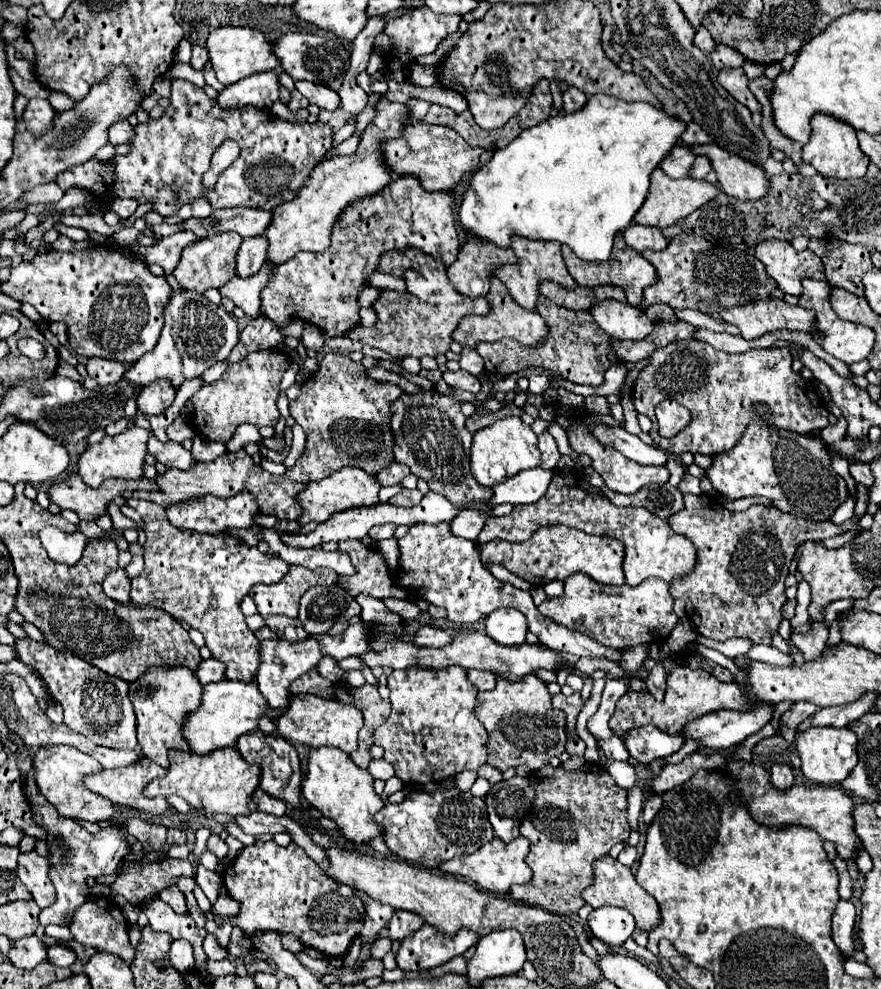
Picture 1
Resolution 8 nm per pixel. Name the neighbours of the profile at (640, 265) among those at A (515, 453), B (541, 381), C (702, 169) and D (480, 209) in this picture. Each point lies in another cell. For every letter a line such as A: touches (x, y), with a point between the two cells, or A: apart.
A: apart
B: apart
C: apart
D: touches (590, 260)

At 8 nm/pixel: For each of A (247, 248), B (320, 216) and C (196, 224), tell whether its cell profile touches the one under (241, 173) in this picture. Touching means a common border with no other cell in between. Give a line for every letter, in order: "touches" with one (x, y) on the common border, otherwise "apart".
A: apart
B: touches (300, 187)
C: touches (243, 206)

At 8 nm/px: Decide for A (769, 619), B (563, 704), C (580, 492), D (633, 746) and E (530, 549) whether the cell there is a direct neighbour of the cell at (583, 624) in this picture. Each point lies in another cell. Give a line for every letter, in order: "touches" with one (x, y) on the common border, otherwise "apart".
A: touches (670, 592)
B: apart
C: touches (646, 580)
D: apart
E: touches (593, 579)

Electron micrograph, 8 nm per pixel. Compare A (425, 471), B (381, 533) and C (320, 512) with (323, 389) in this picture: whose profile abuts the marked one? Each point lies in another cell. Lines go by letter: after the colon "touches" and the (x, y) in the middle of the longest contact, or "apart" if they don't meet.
A: touches (390, 426)
B: apart
C: touches (342, 468)

